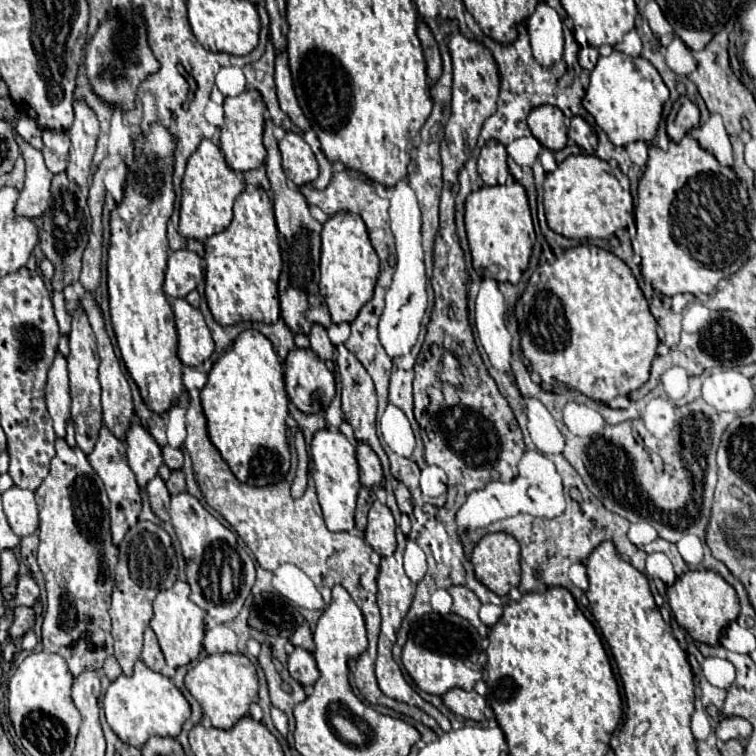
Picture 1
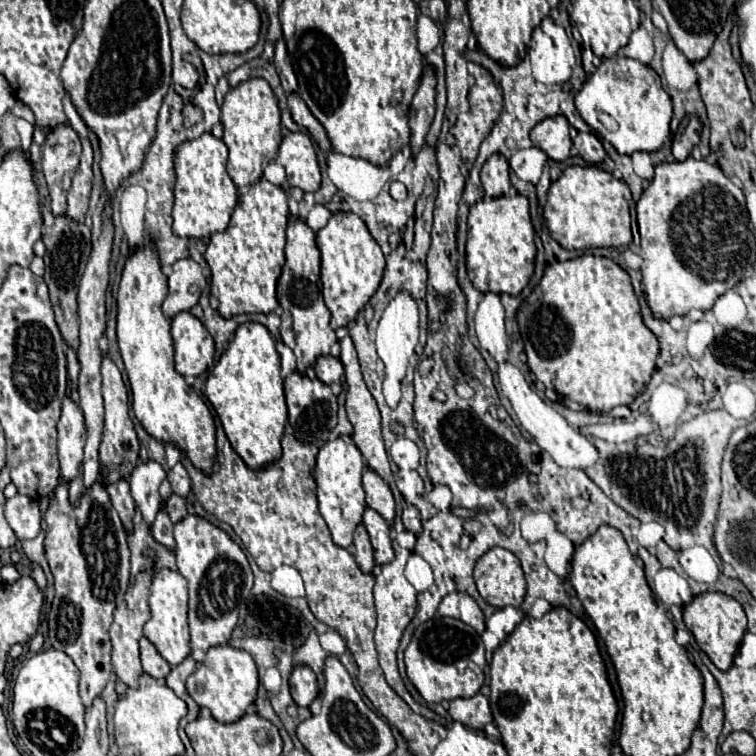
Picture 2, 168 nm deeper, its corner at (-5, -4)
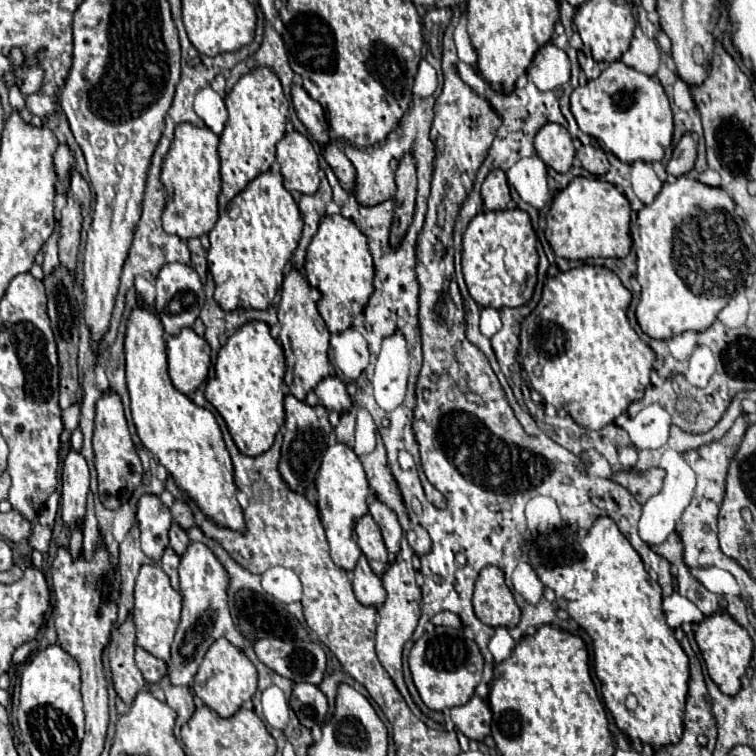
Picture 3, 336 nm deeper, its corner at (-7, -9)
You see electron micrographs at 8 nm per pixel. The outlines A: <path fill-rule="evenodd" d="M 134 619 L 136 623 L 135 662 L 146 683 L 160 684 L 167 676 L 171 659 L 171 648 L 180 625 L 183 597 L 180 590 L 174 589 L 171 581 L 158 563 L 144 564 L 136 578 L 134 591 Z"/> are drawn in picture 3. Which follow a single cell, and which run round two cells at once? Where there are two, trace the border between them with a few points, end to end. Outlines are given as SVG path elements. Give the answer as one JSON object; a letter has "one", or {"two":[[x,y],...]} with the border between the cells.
{"A":{"two":[[137,646],[141,646],[161,658],[167,664]]}}

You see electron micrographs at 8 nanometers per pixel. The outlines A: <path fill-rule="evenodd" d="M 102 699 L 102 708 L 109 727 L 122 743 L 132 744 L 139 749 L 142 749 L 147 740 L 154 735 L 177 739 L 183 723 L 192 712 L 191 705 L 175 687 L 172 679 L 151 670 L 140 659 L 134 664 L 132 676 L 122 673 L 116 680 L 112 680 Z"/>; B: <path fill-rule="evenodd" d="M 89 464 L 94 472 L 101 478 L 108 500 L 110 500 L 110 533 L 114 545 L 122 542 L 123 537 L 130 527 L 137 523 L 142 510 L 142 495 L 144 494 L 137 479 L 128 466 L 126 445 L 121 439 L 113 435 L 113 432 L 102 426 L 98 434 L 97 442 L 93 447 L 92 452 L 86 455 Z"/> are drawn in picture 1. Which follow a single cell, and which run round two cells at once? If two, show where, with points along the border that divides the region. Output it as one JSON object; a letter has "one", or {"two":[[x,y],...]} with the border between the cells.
{"A":"one","B":"one"}

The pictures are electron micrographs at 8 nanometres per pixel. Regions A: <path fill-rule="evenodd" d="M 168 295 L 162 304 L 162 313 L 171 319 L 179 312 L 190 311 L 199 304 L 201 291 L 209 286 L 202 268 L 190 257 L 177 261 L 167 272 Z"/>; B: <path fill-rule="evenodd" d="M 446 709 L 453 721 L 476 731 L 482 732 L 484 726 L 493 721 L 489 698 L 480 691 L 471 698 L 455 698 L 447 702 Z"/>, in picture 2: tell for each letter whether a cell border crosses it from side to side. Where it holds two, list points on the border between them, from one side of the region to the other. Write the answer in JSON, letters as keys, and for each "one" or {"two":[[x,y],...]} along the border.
{"A":"one","B":"one"}

